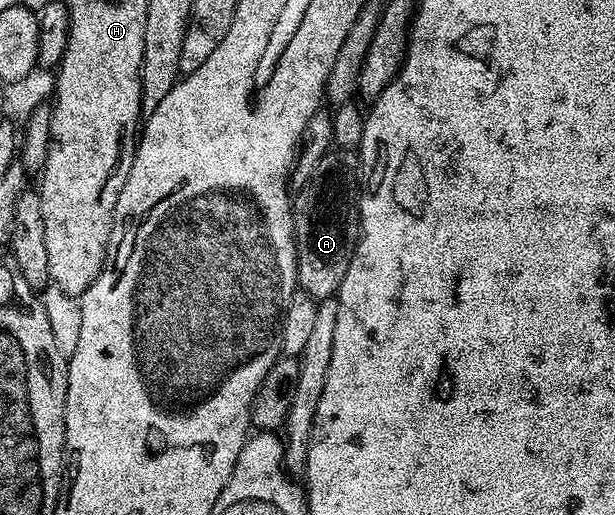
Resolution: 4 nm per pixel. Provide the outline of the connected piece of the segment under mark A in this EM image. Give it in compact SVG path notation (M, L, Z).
M347 150L321 157L314 173L292 199L292 229L296 241L296 282L299 290L317 301L331 299L350 269L356 240L360 236L360 208L356 159Z

